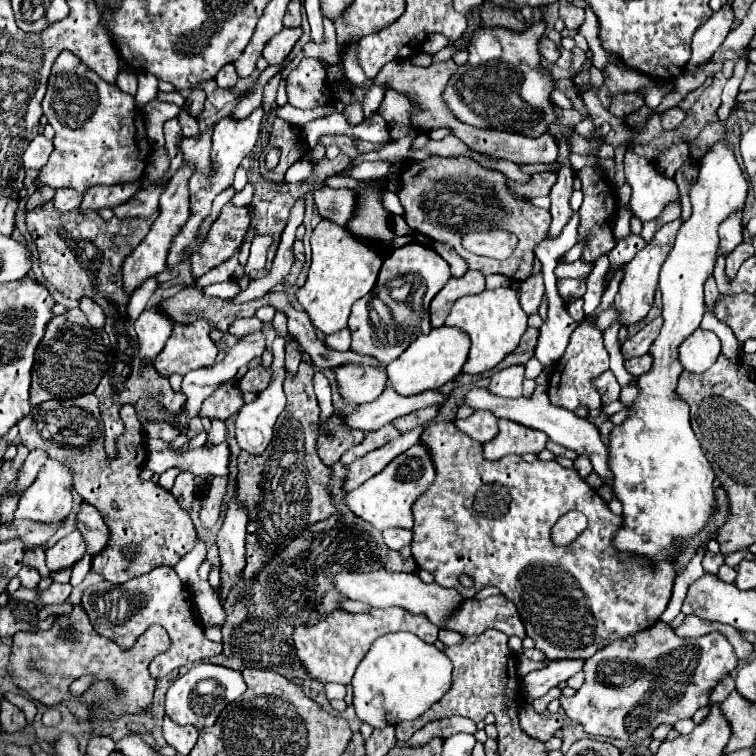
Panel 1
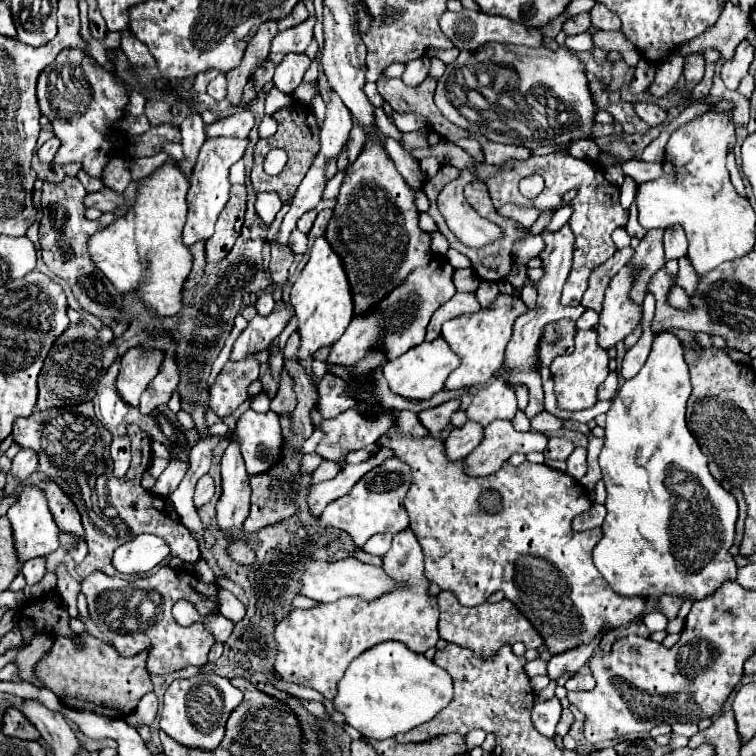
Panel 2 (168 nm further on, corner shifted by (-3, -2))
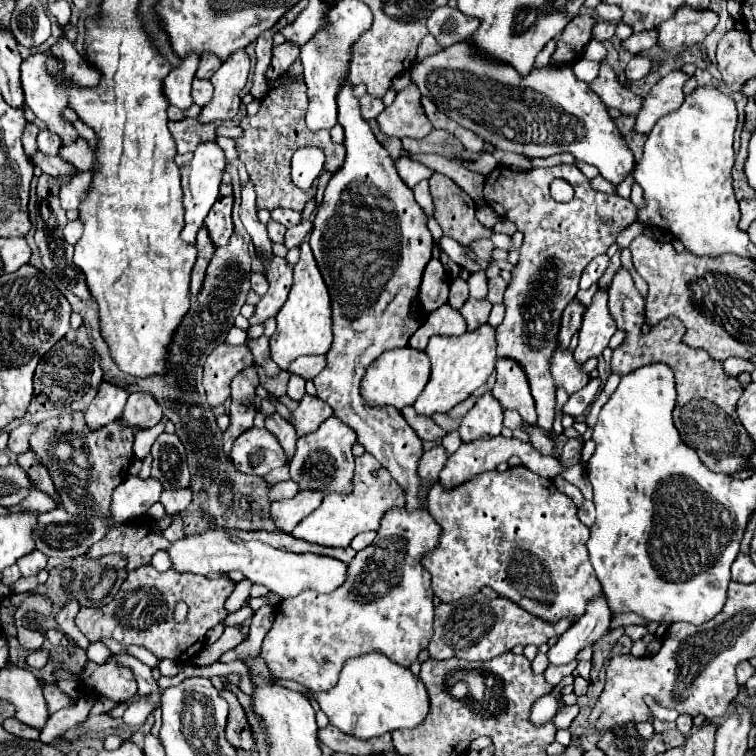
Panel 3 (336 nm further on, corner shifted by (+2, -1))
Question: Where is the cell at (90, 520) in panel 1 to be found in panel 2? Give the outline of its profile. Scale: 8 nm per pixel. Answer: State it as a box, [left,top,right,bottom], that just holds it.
[45,482,85,540]

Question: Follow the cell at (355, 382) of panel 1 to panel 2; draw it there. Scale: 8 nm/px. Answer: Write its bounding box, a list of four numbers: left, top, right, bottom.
[317,372,355,418]

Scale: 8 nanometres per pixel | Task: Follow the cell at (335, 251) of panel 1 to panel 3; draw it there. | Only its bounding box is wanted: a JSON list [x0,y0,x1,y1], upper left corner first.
[270,241,332,369]

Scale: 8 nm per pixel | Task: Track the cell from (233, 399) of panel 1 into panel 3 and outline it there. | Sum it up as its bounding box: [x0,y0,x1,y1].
[204,345,252,407]

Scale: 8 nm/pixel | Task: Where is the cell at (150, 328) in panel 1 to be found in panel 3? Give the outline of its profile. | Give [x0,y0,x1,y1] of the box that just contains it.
[84,383,128,429]

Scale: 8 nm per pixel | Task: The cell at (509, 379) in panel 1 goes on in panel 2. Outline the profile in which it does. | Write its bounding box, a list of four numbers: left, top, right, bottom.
[465,376,517,426]

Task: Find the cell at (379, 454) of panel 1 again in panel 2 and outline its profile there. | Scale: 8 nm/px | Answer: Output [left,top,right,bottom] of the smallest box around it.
[309,450,393,516]

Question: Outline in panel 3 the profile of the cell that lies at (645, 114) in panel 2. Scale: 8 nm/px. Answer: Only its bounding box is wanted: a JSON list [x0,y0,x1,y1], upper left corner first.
[590,63,642,115]

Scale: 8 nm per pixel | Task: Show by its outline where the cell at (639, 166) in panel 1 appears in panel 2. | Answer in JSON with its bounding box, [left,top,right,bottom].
[637,112,755,276]

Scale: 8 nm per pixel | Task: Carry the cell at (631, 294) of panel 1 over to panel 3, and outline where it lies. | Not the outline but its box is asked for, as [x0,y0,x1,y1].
[574,289,616,363]

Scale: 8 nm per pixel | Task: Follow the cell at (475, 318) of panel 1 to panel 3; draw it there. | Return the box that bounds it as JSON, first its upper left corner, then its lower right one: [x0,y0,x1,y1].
[414,323,496,417]

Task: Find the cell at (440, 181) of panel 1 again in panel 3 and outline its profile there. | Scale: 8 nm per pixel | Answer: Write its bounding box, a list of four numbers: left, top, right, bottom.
[430,173,492,245]

